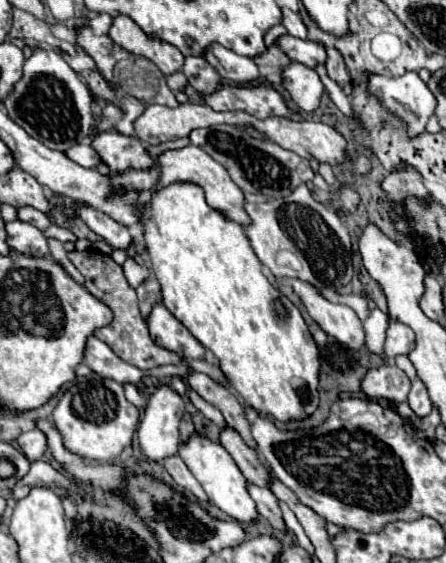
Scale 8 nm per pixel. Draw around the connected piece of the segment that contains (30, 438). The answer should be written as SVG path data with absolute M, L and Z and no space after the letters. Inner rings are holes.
M31 430L31 432L25 432L17 438L17 444L21 448L21 452L33 462L33 460L41 460L45 450L47 450L47 438L41 430Z

